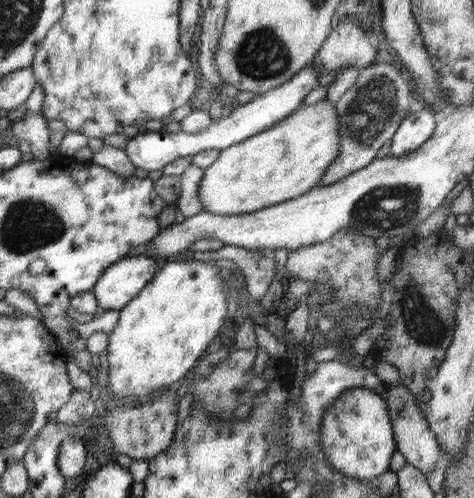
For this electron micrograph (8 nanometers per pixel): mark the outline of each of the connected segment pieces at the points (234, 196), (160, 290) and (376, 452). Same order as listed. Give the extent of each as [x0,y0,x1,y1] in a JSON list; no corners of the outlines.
[[198,99,340,216],[107,259,226,400],[320,388,396,481]]

